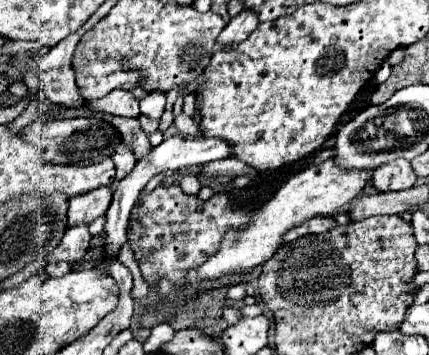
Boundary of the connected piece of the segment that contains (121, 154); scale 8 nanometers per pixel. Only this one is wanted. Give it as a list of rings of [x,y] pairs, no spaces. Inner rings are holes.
[[[121,144],[119,148],[115,148],[115,152],[113,152],[111,158],[113,158],[113,162],[115,162],[117,176],[115,176],[115,182],[113,182],[109,188],[111,188],[111,192],[115,192],[115,190],[117,190],[117,182],[119,182],[123,176],[127,176],[127,172],[131,172],[131,170],[135,168],[137,160],[135,160],[131,148],[129,148],[129,146],[123,146],[123,144]]]

